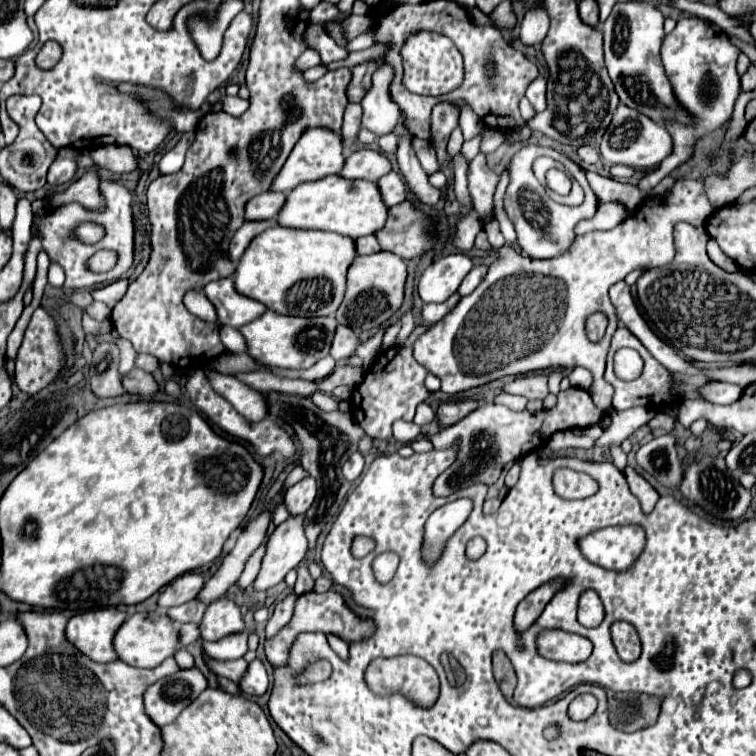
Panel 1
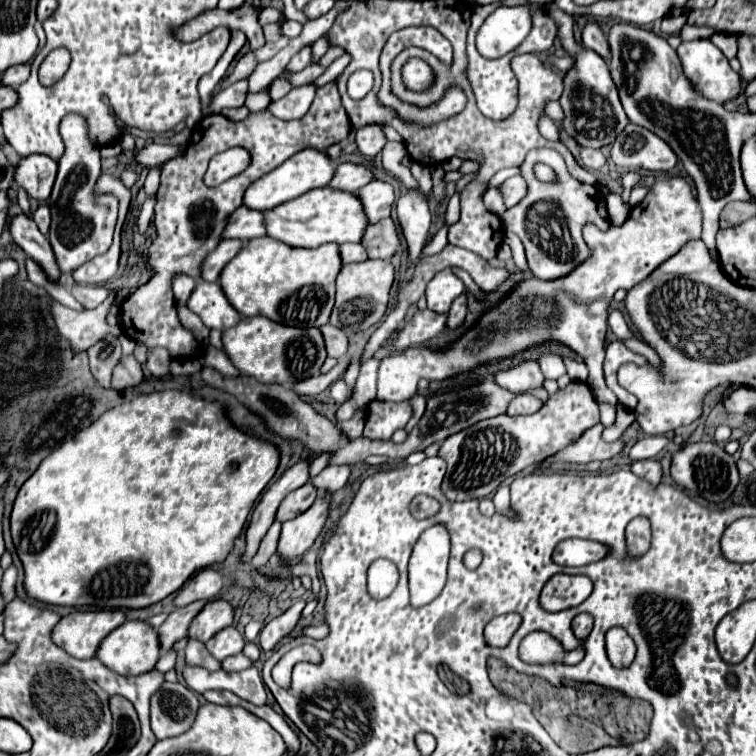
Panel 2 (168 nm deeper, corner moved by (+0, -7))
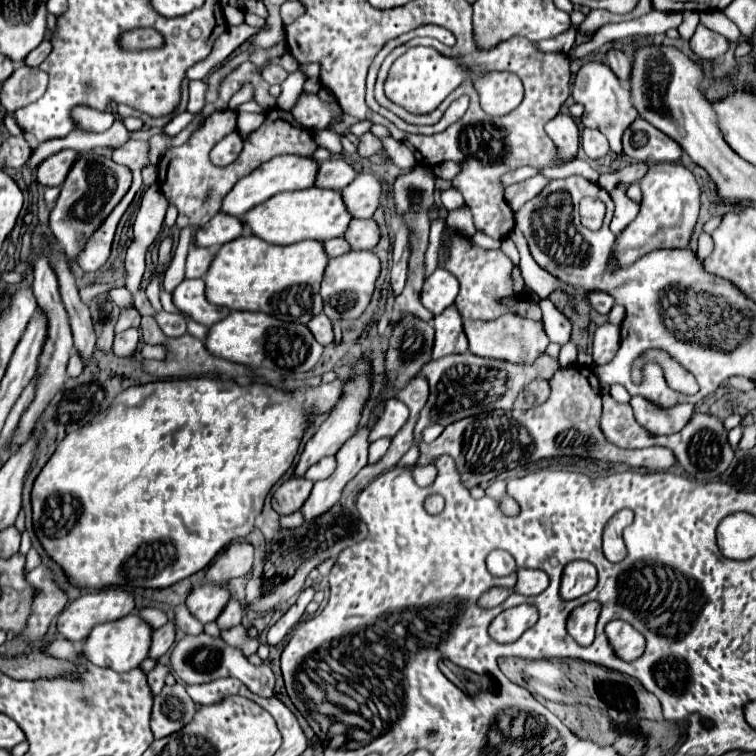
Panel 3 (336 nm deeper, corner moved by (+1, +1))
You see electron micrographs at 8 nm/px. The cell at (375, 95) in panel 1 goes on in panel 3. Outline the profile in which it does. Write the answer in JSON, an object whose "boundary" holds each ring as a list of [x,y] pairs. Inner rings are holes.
{"boundary":[[[371,131],[363,133],[359,137],[359,147],[357,147],[357,153],[361,157],[369,157],[369,155],[375,155],[375,153],[383,153],[383,143],[377,135],[373,135]]]}

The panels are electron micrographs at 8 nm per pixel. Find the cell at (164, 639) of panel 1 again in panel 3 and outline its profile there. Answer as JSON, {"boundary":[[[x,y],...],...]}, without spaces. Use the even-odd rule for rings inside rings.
{"boundary":[[[129,613],[123,619],[97,625],[97,629],[89,633],[81,649],[83,649],[83,655],[99,667],[109,667],[113,671],[129,671],[133,667],[139,667],[147,659],[149,647],[151,647],[151,633],[153,629],[147,621],[143,621],[137,613]]]}

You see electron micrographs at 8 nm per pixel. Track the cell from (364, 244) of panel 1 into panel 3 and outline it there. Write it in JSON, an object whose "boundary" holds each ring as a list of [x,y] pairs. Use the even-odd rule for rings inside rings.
{"boundary":[[[337,237],[337,239],[325,241],[325,251],[327,251],[329,257],[339,257],[343,253],[349,253],[351,251],[351,245],[343,237]]]}

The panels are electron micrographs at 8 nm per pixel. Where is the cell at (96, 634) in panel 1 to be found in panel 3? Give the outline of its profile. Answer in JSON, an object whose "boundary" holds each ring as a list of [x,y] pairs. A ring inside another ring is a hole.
{"boundary":[[[121,589],[85,593],[59,613],[57,631],[71,643],[83,643],[95,625],[121,619],[129,615],[133,607],[133,597]]]}

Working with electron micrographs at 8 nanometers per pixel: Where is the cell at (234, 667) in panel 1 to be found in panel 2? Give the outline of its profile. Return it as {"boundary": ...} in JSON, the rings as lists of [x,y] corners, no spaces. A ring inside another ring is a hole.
{"boundary":[[[188,639],[186,645],[186,661],[190,661],[190,665],[202,665],[206,669],[220,669],[220,663],[206,651],[206,645],[202,641],[196,639]]]}

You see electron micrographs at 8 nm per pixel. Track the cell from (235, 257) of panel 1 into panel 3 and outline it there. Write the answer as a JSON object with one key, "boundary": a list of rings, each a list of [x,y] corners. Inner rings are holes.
{"boundary":[[[191,247],[189,255],[187,255],[187,269],[185,269],[185,277],[193,279],[193,277],[205,277],[209,265],[213,263],[215,253],[211,249],[201,249],[201,247]]]}

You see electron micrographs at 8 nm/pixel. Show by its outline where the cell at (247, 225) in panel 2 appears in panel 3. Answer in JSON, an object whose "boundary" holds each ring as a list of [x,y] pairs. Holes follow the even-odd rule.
{"boundary":[[[217,213],[209,225],[201,227],[195,235],[197,247],[211,247],[217,249],[219,245],[233,241],[245,233],[245,223],[229,213]]]}

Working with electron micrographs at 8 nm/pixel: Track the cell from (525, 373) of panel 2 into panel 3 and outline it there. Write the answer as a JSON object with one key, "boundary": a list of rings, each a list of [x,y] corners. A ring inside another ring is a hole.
{"boundary":[[[501,315],[493,321],[463,321],[463,327],[469,339],[469,351],[477,357],[513,361],[517,365],[531,365],[549,345],[549,339],[541,329],[541,323],[517,315]]]}

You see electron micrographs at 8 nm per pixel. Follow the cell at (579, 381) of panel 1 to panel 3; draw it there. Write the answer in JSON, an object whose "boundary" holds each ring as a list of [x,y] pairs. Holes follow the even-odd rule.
{"boundary":[[[541,301],[539,307],[543,311],[543,323],[545,323],[545,333],[549,341],[565,345],[571,335],[571,323],[553,307],[551,301]]]}

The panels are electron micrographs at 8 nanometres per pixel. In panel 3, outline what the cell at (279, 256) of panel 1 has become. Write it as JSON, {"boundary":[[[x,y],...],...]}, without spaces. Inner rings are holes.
{"boundary":[[[243,233],[215,253],[205,277],[207,299],[231,311],[261,311],[281,321],[309,323],[323,311],[319,289],[327,263],[329,257],[321,241],[301,241],[285,247],[267,243],[253,233]]]}

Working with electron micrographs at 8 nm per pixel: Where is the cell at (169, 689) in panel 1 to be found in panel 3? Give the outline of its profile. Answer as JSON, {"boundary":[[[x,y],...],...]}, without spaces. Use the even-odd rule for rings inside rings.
{"boundary":[[[183,683],[165,685],[159,695],[155,695],[151,713],[151,731],[155,739],[167,737],[181,727],[185,727],[197,711],[197,705],[185,691]]]}

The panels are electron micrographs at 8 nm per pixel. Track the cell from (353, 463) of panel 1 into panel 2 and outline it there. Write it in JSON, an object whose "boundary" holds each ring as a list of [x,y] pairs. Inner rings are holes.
{"boundary":[[[328,465],[326,469],[322,469],[314,479],[314,487],[320,491],[338,491],[348,483],[350,477],[350,469],[346,465]]]}

